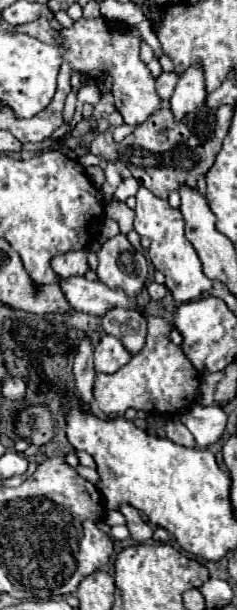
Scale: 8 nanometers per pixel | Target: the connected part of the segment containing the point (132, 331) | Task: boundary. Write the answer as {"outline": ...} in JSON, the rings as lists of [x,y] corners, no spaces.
{"outline":[[[113,308],[103,316],[103,330],[117,336],[123,346],[135,354],[145,344],[145,316],[121,308]]]}

